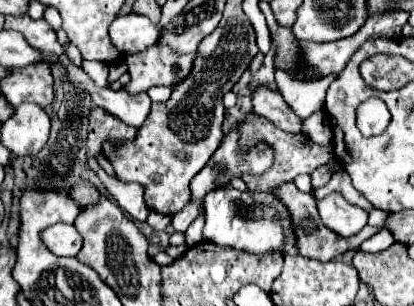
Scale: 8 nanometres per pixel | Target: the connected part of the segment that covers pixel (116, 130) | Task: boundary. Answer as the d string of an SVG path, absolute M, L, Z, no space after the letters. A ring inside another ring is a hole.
M93 107L89 113L89 127L87 127L87 153L97 157L101 153L101 145L105 139L133 139L137 133L135 127L123 123L115 115L107 113L101 107Z

